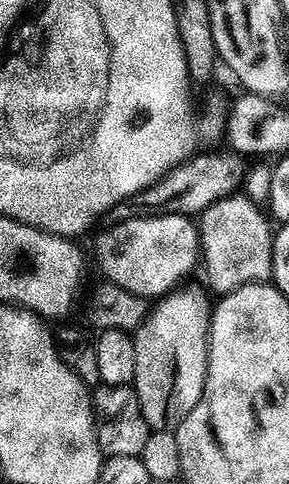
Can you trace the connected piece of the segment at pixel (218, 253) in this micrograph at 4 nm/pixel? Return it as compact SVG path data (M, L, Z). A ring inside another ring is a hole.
M236 193L222 200L217 200L199 215L198 237L201 240L203 269L211 285L210 290L225 296L241 286L266 282L272 278L273 271L273 227L264 210L254 204L243 193Z

